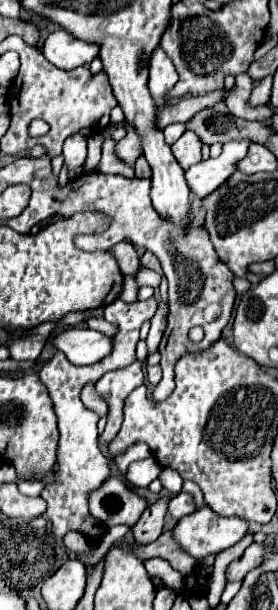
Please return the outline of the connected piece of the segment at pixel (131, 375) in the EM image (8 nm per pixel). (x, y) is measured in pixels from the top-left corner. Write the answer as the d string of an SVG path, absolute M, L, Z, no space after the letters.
M135 360L131 366L107 372L97 382L97 386L95 386L97 392L109 402L109 420L107 420L105 432L99 438L101 442L111 442L117 436L119 426L123 422L123 402L131 394L131 390L135 390L137 386L143 384L143 380L145 380L143 364L139 360Z

